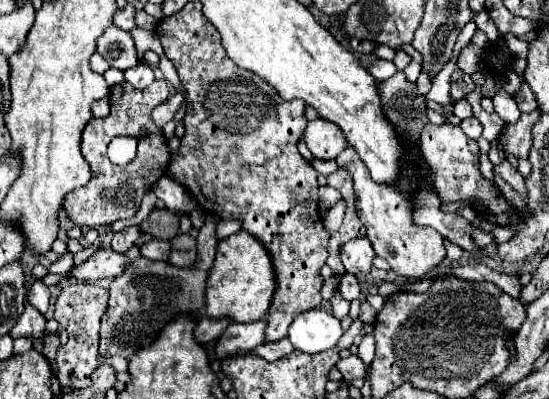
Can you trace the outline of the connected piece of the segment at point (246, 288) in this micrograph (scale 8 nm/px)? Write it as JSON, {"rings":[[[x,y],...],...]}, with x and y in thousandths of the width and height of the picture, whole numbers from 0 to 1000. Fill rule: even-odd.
{"rings":[[[435,576],[432,586],[406,596],[399,607],[373,727],[373,772],[381,797],[388,802],[413,797],[424,812],[468,807],[486,787],[497,727],[501,727],[501,687],[494,647],[486,627],[461,602],[454,581]]]}

